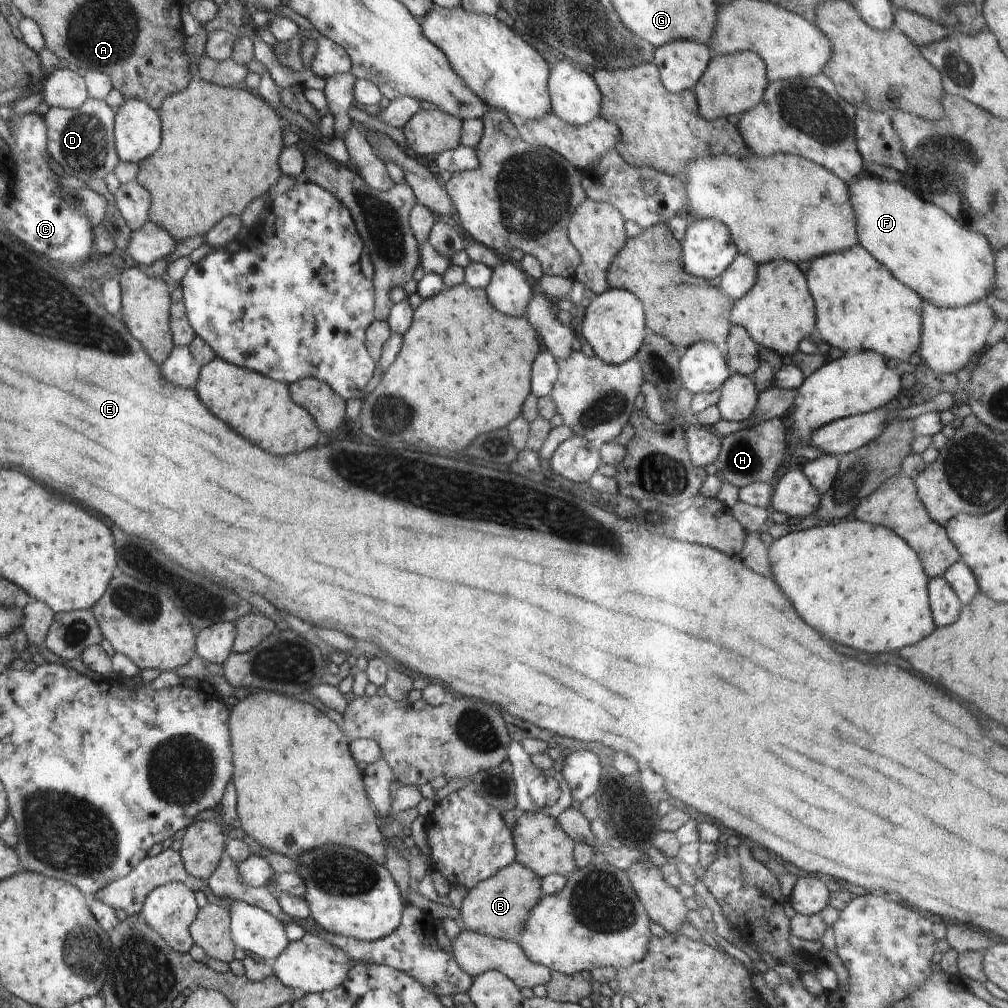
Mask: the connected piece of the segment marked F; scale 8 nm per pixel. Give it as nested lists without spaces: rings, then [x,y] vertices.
[[[876,176],[854,177],[848,182],[849,199],[855,214],[856,230],[860,244],[884,264],[896,280],[906,284],[917,292],[924,301],[940,308],[954,308],[970,305],[971,302],[991,294],[995,275],[994,254],[988,246],[988,240],[982,234],[966,232],[960,228],[954,218],[934,204],[924,202],[901,181],[888,182]]]

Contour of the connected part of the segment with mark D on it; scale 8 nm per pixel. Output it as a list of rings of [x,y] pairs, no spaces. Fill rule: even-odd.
[[[88,97],[79,109],[50,107],[44,117],[47,126],[47,149],[56,162],[59,162],[65,172],[82,180],[105,178],[118,164],[112,128],[114,110],[104,99]]]

